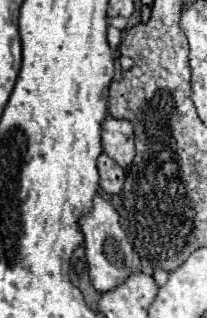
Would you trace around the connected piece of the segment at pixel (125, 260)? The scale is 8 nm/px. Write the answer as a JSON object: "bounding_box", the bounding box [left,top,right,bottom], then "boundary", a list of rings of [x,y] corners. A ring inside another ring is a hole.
{"bounding_box":[79,194,133,292],"boundary":[[[95,194],[91,210],[79,218],[79,228],[85,236],[85,256],[87,256],[87,264],[89,264],[89,278],[91,278],[91,284],[95,286],[95,290],[107,292],[107,290],[123,284],[125,278],[131,274],[133,246],[131,246],[125,230],[121,228],[117,210],[101,194]]]}

